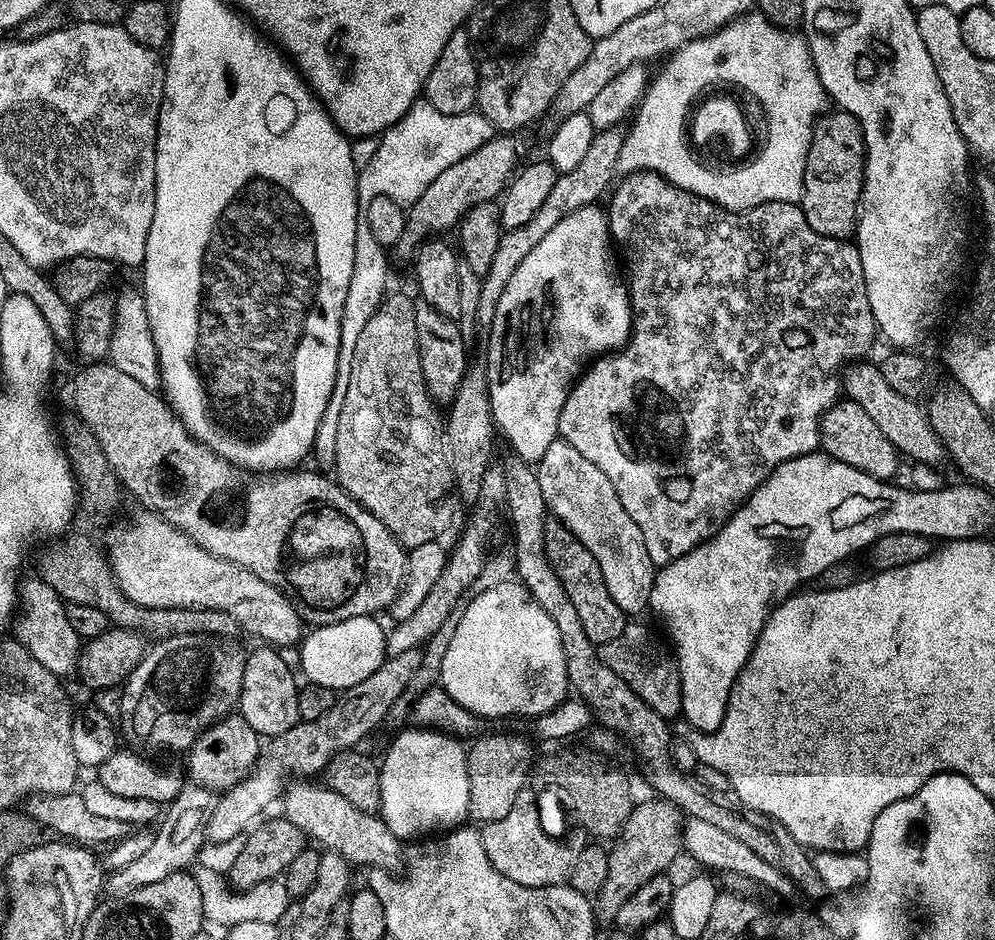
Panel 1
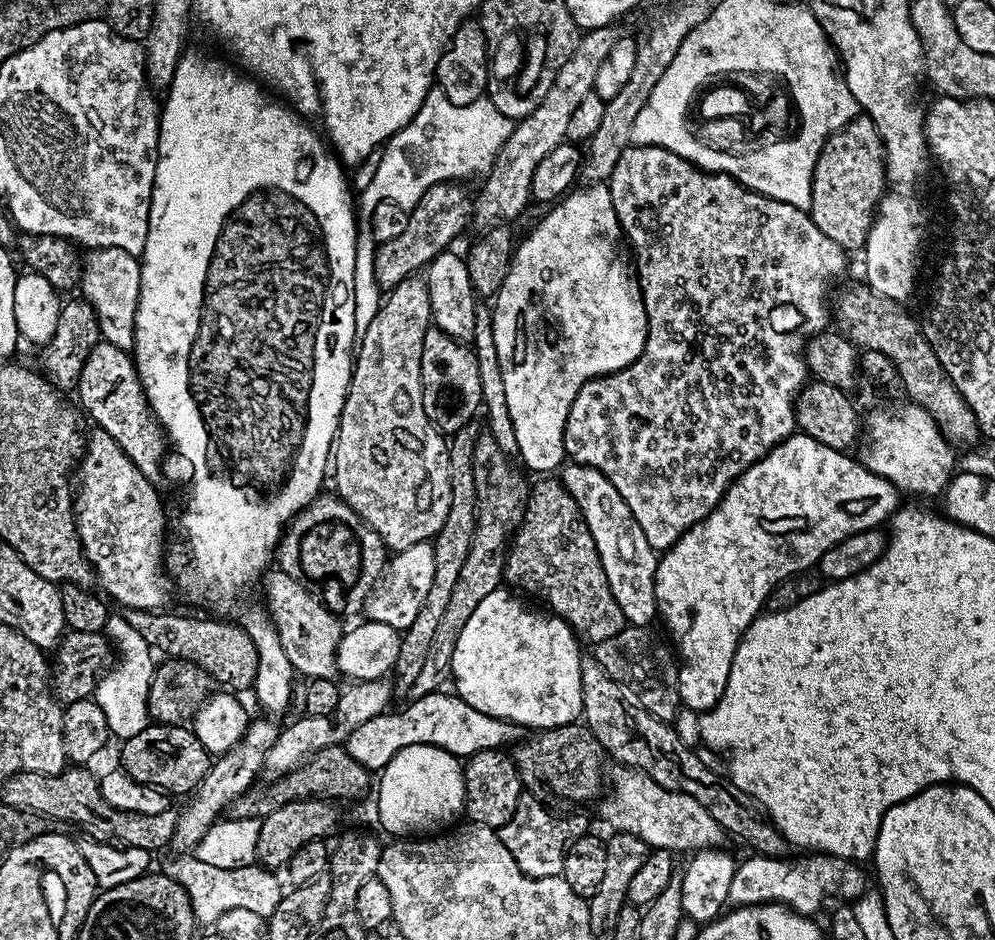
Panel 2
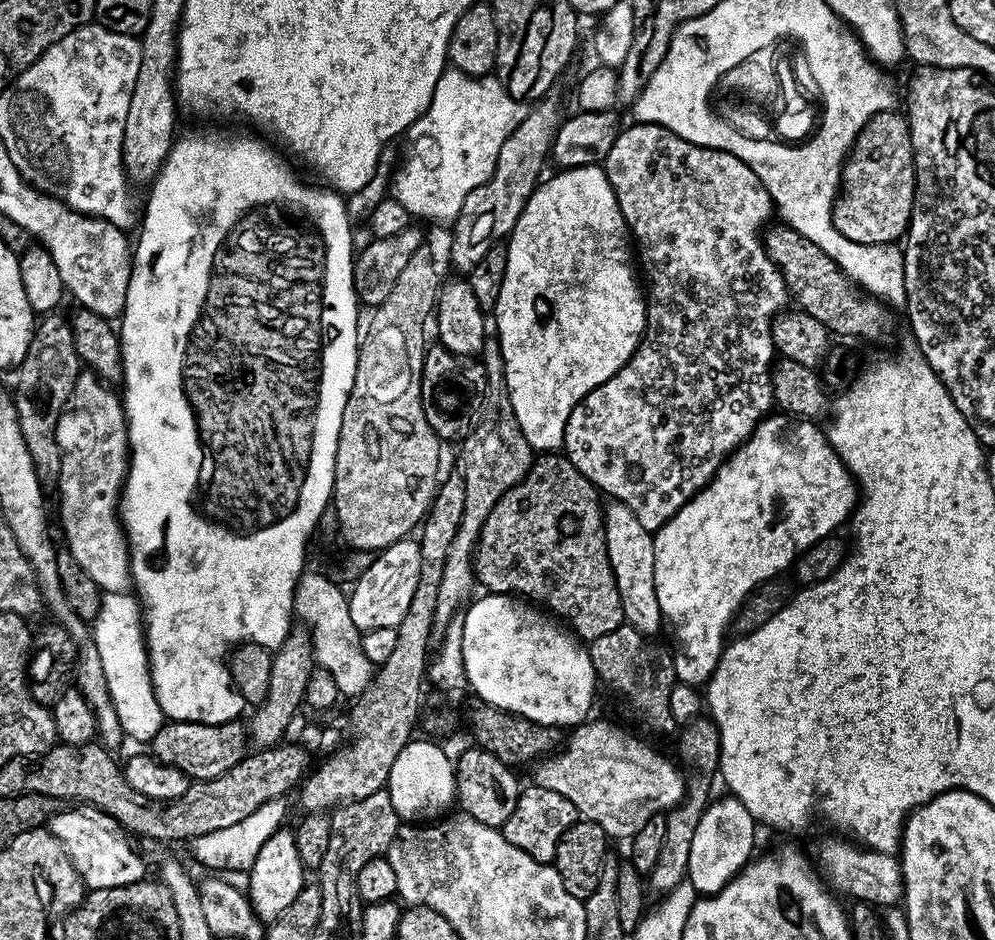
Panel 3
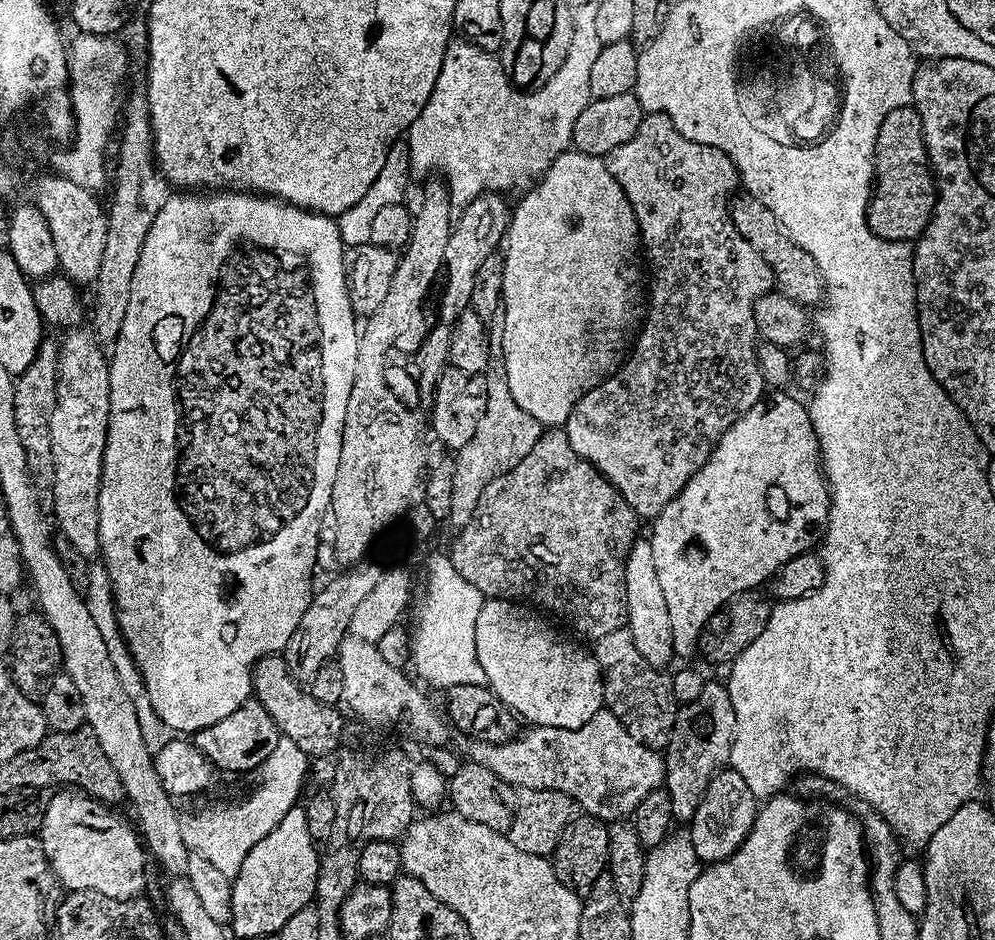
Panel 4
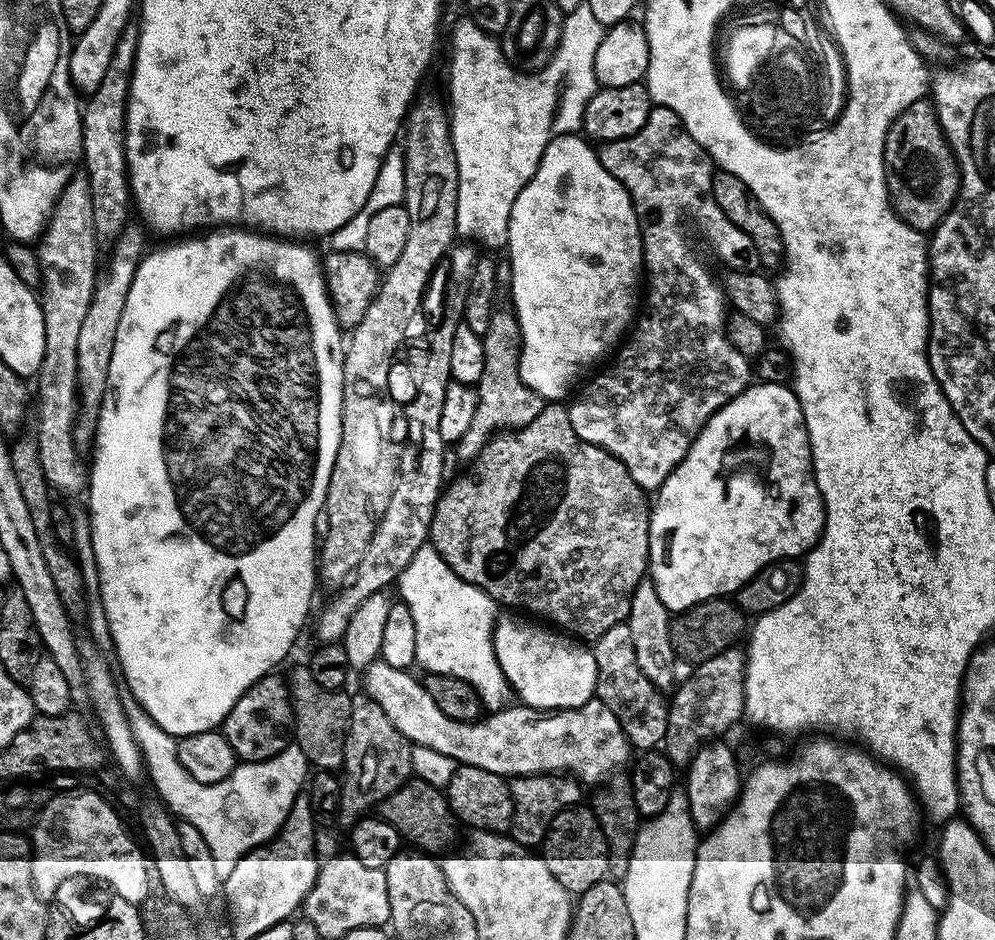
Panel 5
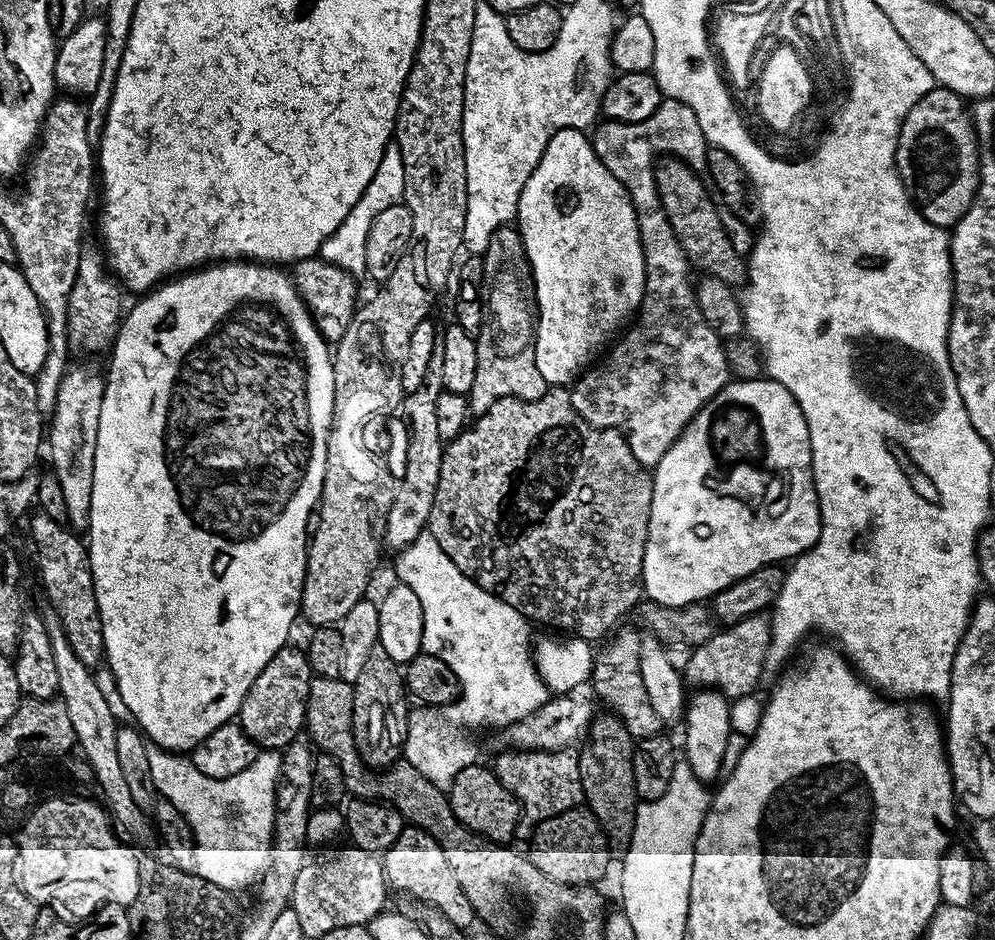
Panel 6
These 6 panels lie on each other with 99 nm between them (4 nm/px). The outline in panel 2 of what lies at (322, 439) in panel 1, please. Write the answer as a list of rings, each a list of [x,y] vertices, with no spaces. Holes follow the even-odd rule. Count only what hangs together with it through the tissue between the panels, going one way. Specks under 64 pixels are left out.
[[[439,86],[433,87],[423,106],[405,128],[398,130],[383,145],[379,153],[380,161],[368,180],[368,185],[357,197],[354,211],[356,213],[356,240],[354,254],[354,294],[355,330],[363,335],[370,322],[377,316],[382,303],[382,290],[374,278],[374,254],[377,242],[370,228],[370,214],[378,202],[398,202],[398,206],[411,210],[418,206],[422,194],[435,184],[467,181],[467,176],[479,177],[487,173],[496,160],[498,150],[510,138],[514,121],[506,118],[490,98],[481,98],[470,102],[470,106],[454,106],[446,98]]]

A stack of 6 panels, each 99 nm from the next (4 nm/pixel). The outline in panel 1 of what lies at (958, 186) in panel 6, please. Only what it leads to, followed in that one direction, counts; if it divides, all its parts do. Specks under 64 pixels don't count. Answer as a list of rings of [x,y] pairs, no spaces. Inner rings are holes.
[[[825,111],[812,125],[812,141],[804,163],[804,185],[798,203],[806,222],[810,222],[813,230],[823,236],[839,240],[851,237],[863,185],[864,135],[860,123],[849,112]]]

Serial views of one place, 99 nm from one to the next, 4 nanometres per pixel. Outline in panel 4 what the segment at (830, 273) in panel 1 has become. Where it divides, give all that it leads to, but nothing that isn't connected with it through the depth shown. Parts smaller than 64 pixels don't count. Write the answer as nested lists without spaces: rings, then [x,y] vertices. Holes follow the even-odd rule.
[[[649,112],[638,126],[634,138],[630,138],[630,142],[622,142],[622,146],[608,152],[606,163],[618,186],[622,186],[640,227],[640,242],[646,253],[646,315],[631,345],[630,355],[597,388],[591,388],[572,407],[566,431],[570,446],[574,446],[579,456],[586,458],[586,462],[594,465],[619,490],[624,501],[635,510],[637,517],[655,518],[683,490],[689,478],[707,462],[708,455],[712,453],[716,441],[724,431],[765,395],[766,385],[756,365],[758,337],[754,322],[754,302],[759,296],[773,291],[774,285],[770,266],[766,266],[766,262],[762,262],[762,257],[758,255],[758,250],[754,250],[754,246],[750,246],[750,242],[746,242],[746,238],[742,238],[738,230],[734,230],[734,222],[728,213],[728,202],[737,191],[738,173],[735,164],[725,152],[709,144],[699,144],[686,138],[676,129],[674,122],[670,122],[665,112]]]

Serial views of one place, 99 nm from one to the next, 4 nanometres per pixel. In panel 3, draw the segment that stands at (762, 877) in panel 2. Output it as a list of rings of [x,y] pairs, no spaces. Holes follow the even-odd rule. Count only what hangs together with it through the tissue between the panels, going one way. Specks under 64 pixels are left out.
[[[844,840],[821,842],[814,860],[822,873],[825,885],[841,897],[853,896],[851,899],[856,902],[873,906],[899,905],[904,898],[904,875],[900,869],[899,859],[890,854],[861,850],[855,843],[852,844],[847,844]]]

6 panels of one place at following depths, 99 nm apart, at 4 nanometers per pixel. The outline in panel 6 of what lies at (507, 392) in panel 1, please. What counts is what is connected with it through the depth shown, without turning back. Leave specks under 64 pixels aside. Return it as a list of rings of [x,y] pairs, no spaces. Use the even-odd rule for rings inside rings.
[[[563,128],[552,135],[534,174],[530,174],[520,195],[515,223],[528,255],[538,309],[538,371],[550,386],[571,385],[597,359],[600,344],[607,345],[635,317],[644,297],[644,255],[634,206],[622,182],[594,154],[591,139],[579,128]]]

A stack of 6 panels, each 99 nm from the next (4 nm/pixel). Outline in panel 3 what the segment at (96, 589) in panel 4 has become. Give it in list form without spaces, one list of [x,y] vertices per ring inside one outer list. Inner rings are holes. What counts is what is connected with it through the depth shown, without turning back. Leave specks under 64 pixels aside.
[[[131,591],[105,592],[100,597],[98,614],[90,624],[98,655],[102,658],[106,685],[117,711],[121,730],[128,740],[151,742],[154,734],[166,723],[164,711],[158,706],[158,698],[152,685],[152,671],[148,665],[148,646],[144,642],[142,605]]]

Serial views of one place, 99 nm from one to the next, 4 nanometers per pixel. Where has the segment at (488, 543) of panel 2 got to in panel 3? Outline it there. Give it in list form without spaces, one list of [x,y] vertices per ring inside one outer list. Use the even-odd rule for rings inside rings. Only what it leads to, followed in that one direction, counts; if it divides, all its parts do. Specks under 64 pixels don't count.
[[[485,339],[482,363],[484,373],[488,376],[488,388],[484,391],[484,406],[476,421],[476,427],[462,442],[464,448],[462,475],[466,486],[466,510],[462,510],[462,522],[458,522],[458,534],[454,534],[454,543],[450,546],[450,554],[446,556],[442,586],[438,586],[438,610],[434,614],[436,630],[447,628],[449,622],[461,611],[465,601],[473,595],[472,584],[474,588],[477,583],[474,553],[476,543],[479,542],[482,534],[482,526],[490,510],[494,510],[498,498],[502,498],[502,494],[509,492],[530,471],[534,459],[533,450],[518,426],[518,418],[514,418],[514,406],[510,402],[508,387],[504,381],[504,360],[500,357],[499,339]]]

